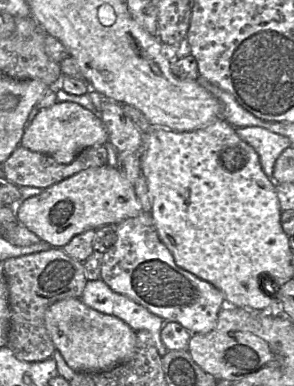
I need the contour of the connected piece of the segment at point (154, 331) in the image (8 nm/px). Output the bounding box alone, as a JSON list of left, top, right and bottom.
[80,278,168,355]

